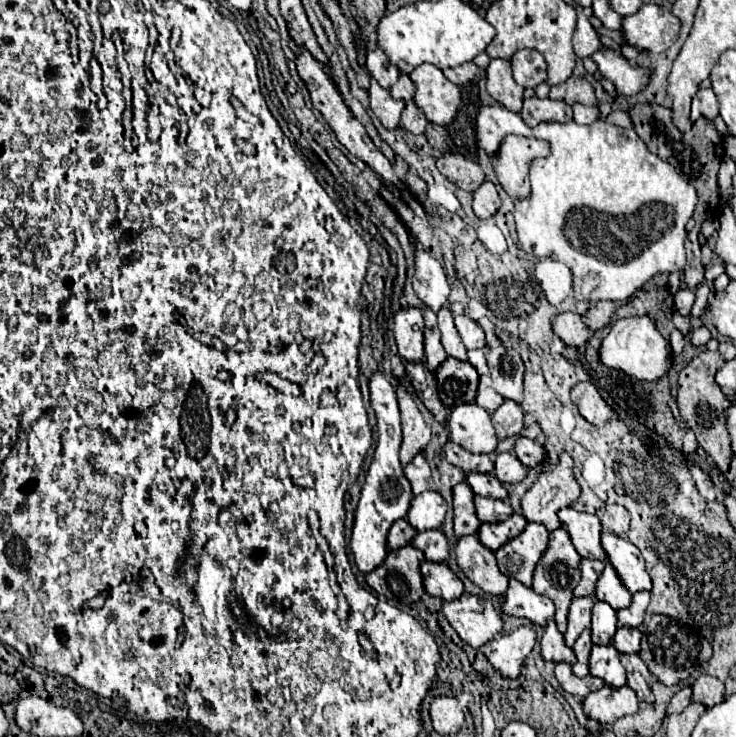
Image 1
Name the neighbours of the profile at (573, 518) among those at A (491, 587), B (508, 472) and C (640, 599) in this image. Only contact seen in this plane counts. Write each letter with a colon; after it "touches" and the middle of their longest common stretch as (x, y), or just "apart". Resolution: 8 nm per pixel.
A: apart
B: apart
C: apart

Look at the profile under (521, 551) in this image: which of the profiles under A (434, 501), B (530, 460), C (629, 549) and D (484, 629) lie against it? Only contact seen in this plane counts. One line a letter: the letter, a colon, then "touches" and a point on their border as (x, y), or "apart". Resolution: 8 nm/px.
A: apart
B: apart
C: apart
D: apart

